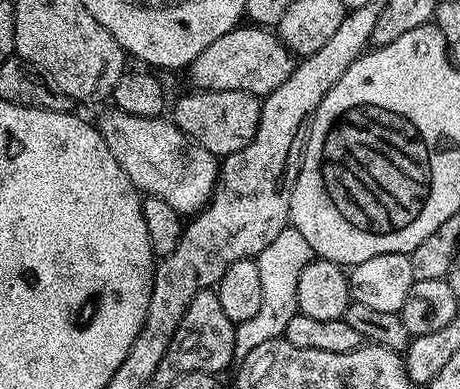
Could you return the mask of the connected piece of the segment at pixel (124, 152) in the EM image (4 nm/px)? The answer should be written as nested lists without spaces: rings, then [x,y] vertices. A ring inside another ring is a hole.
[[[111,111],[101,114],[98,127],[106,146],[110,146],[110,154],[126,170],[134,187],[141,193],[162,198],[162,202],[170,202],[181,214],[195,214],[207,208],[217,189],[217,157],[187,136],[171,119]]]

